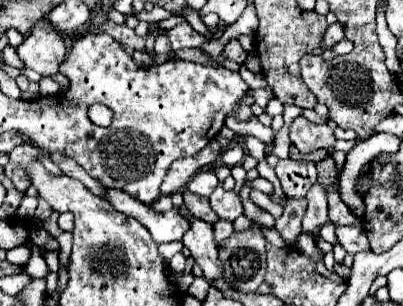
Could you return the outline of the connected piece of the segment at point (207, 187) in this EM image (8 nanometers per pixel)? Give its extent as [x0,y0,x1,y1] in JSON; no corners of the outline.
[186,171,218,197]

